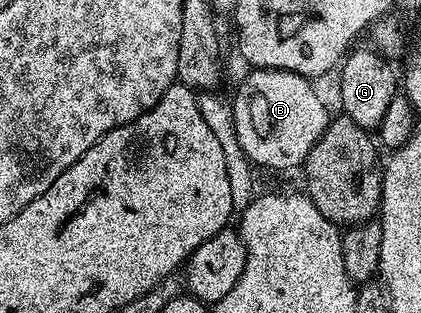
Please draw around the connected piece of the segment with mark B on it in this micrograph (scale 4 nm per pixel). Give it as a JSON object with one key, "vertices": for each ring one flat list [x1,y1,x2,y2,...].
{"vertices":[[257,70,244,78,244,83,236,90,236,99,231,99,232,119,236,125,238,144,244,157,253,167,265,166,268,170,288,170,291,166,299,167,307,158,310,148,323,136,330,121,330,113,324,107,322,99,309,79,288,70]]}

